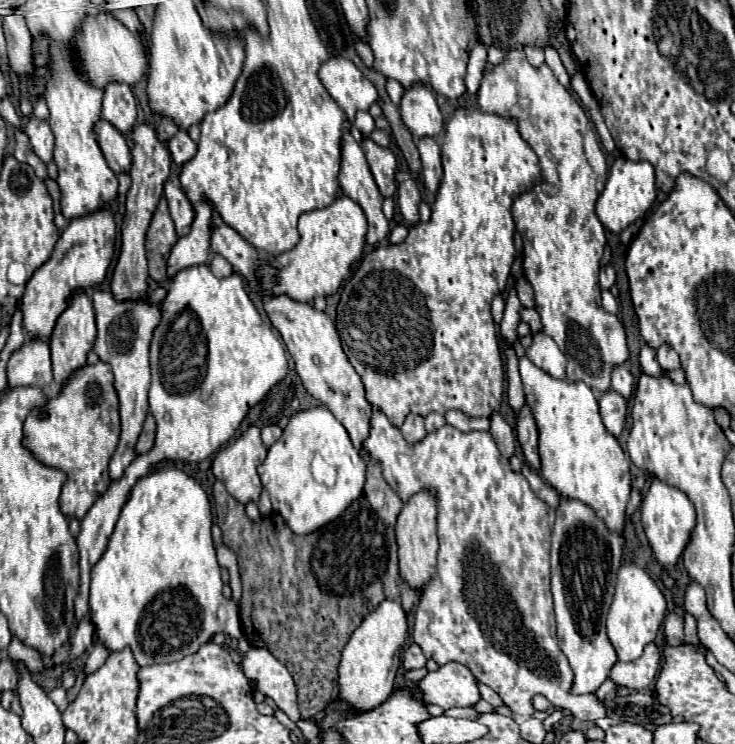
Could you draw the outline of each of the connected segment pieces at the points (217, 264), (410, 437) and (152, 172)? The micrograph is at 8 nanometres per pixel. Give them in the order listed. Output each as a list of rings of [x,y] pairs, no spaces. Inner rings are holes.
[[[216,254],[214,256],[214,260],[212,260],[212,264],[210,264],[210,270],[218,276],[218,278],[224,278],[224,276],[230,276],[234,270],[232,270],[232,266],[230,266],[230,262],[228,260],[224,260],[220,254]]]
[[[410,414],[410,416],[404,420],[400,432],[402,432],[402,436],[404,436],[404,440],[406,440],[408,444],[420,442],[420,440],[426,436],[424,418],[422,418],[422,416],[416,416],[416,414]]]
[[[138,124],[134,132],[130,134],[134,146],[132,146],[132,186],[128,190],[126,198],[126,216],[122,222],[122,252],[114,268],[112,276],[112,294],[118,302],[126,300],[146,300],[148,296],[148,272],[146,272],[146,252],[144,252],[144,236],[146,228],[152,220],[152,214],[158,206],[158,200],[164,192],[164,182],[170,176],[170,154],[168,148],[158,140],[156,130],[150,124]]]

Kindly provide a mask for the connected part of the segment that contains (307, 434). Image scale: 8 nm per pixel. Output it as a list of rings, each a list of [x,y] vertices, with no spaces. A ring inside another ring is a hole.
[[[324,406],[294,414],[280,440],[268,448],[266,460],[258,466],[264,490],[270,494],[274,510],[286,520],[294,534],[310,534],[336,520],[360,497],[366,478],[366,462],[354,448],[346,428]],[[320,454],[322,470],[312,470],[314,456]]]

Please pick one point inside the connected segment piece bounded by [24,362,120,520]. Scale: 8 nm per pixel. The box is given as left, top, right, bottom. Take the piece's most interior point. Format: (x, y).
(79, 436)

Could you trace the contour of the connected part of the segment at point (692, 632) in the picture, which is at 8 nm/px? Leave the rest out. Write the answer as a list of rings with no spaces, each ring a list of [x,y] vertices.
[[[686,614],[684,620],[684,642],[690,646],[700,646],[700,640],[696,636],[696,620],[690,614]]]

